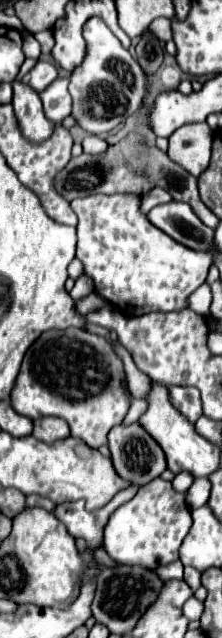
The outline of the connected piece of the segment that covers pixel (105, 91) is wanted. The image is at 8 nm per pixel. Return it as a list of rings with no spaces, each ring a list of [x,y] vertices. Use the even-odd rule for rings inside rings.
[[[98,17],[86,21],[82,37],[86,41],[86,57],[82,65],[70,73],[72,117],[84,131],[100,135],[108,133],[140,109],[146,95],[146,77],[136,59],[120,45],[114,33]]]

